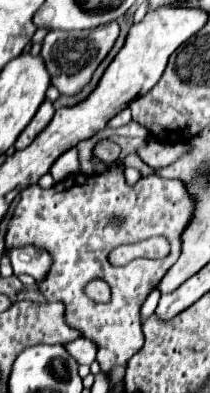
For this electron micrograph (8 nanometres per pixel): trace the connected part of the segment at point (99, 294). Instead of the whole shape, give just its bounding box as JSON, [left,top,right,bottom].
[85,278,111,302]

